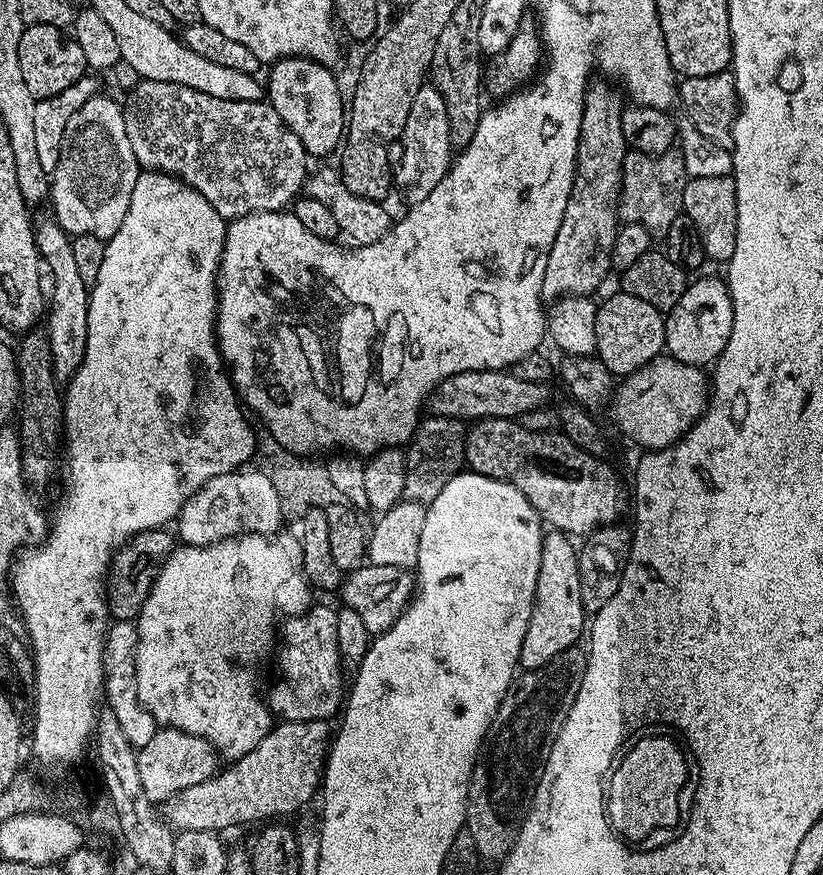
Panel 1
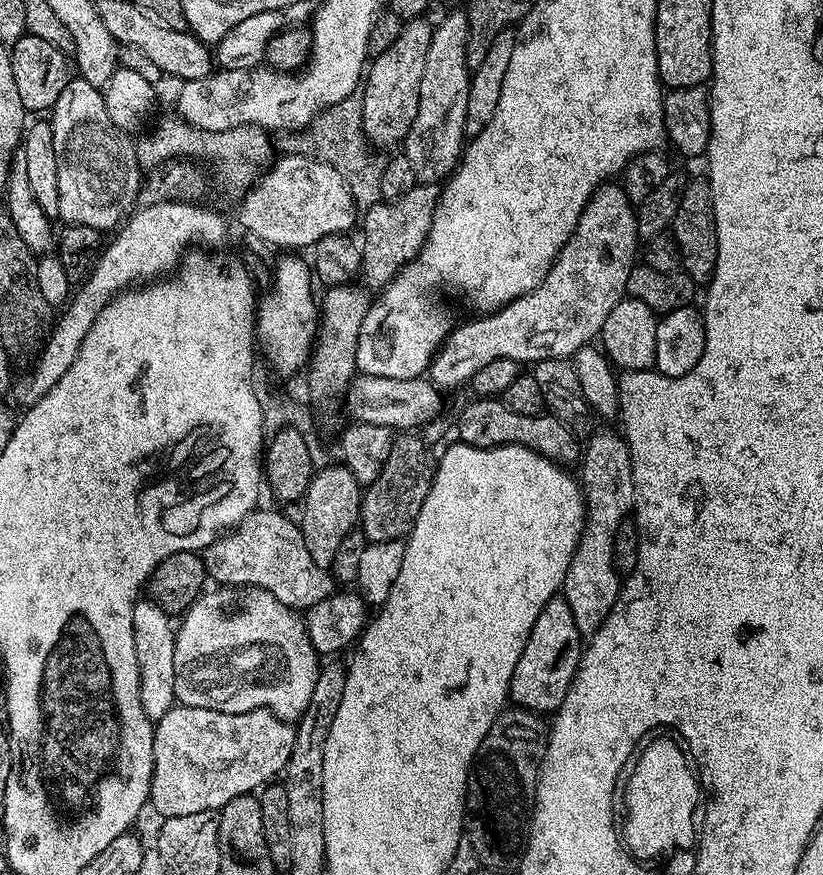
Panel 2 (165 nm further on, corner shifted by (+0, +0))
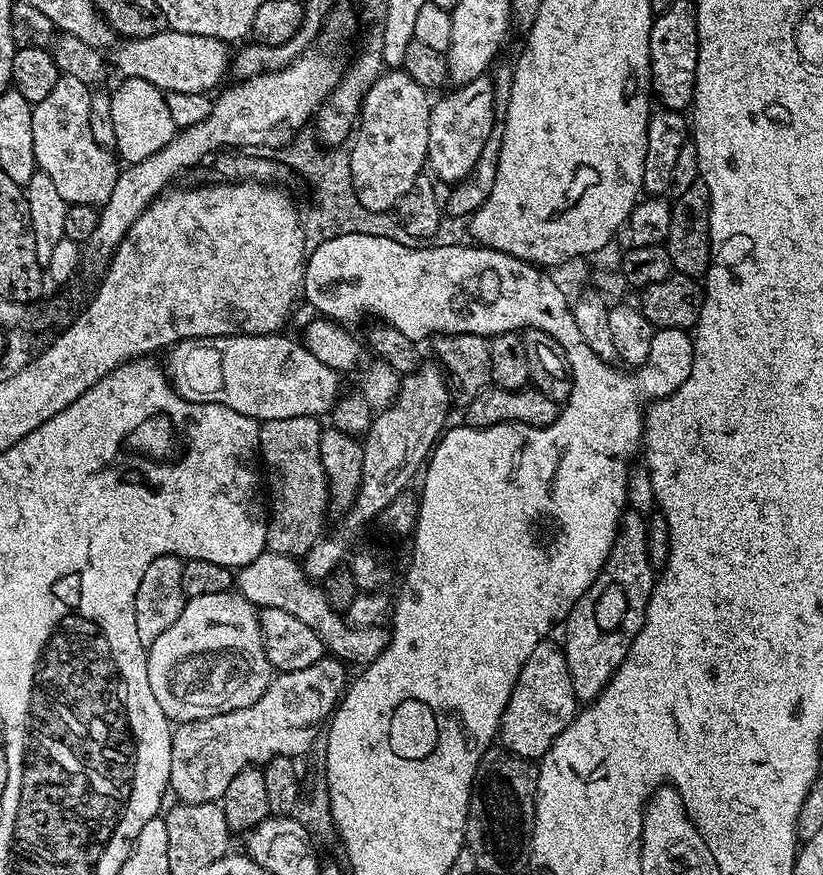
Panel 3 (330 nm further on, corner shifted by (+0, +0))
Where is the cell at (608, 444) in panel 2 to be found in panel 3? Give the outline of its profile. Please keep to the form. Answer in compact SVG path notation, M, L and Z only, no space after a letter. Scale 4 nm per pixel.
M627 507L621 513L621 524L618 534L619 540L607 562L601 569L597 580L587 590L576 606L568 612L562 629L564 628L564 641L562 650L567 658L568 672L571 674L572 693L580 702L595 700L598 693L604 687L600 682L602 668L596 668L594 658L588 658L592 654L591 649L598 643L598 634L594 632L595 624L604 629L614 630L622 625L622 619L626 612L638 614L630 616L632 624L643 624L644 608L648 604L648 596L656 581L656 572L650 564L646 544L644 542L646 530L642 522L641 514Z

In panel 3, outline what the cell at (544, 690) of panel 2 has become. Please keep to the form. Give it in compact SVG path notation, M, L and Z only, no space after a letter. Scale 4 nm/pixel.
M545 638L538 646L534 646L534 654L530 654L522 666L518 682L514 682L510 702L506 702L506 710L500 719L499 743L504 743L511 755L525 762L539 761L548 753L549 746L556 741L558 734L566 730L577 711L578 701L572 693L567 658L559 643L556 645L552 638Z

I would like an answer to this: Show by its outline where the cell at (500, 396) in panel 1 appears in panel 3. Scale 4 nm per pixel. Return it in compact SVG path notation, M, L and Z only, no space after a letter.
M285 334L270 336L206 336L185 338L167 353L166 375L177 394L184 400L194 400L205 404L225 404L238 414L246 414L251 420L263 422L278 418L298 418L314 416L317 418L331 413L341 399L341 373L330 366L323 365L311 347L303 348L296 340Z

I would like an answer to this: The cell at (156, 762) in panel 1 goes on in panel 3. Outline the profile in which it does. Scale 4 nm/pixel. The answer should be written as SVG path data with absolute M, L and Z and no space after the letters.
M325 656L318 662L314 662L314 666L310 666L306 670L294 670L293 672L279 673L268 684L268 689L262 694L262 698L258 698L258 702L254 702L248 708L242 710L234 710L230 714L218 714L214 718L202 718L201 720L186 720L177 723L172 730L172 749L170 750L170 788L174 793L176 791L176 800L185 804L211 804L219 801L226 794L226 786L230 786L230 782L234 779L234 774L238 774L243 768L251 768L253 766L263 766L268 761L274 759L275 756L291 756L299 757L299 752L304 752L312 744L312 739L316 736L316 727L320 723L323 725L335 711L336 705L339 703L340 697L344 694L348 677L346 678L345 663L335 656Z

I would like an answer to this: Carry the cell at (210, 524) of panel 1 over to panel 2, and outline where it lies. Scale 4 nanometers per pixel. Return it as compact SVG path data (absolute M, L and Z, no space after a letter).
M260 511L251 512L235 530L225 531L219 540L204 549L202 555L208 580L217 580L220 586L248 584L244 586L260 588L274 594L278 602L297 610L313 608L331 596L336 590L336 582L327 569L310 558L299 523L280 512Z

